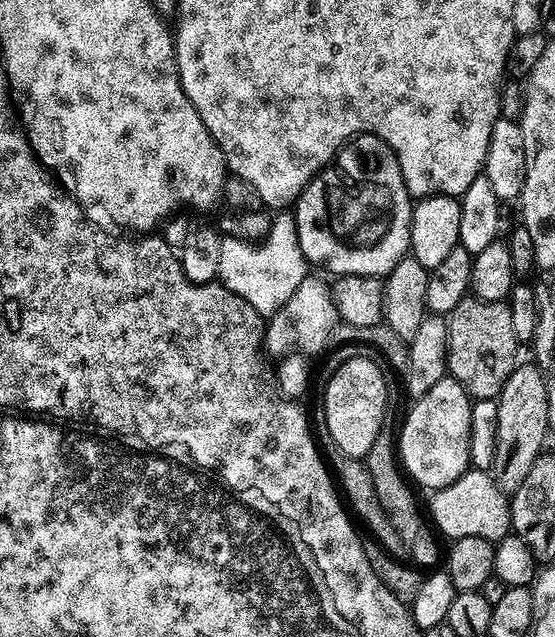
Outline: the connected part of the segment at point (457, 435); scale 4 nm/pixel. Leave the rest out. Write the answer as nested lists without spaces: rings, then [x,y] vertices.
[[[449,374],[412,403],[414,405],[399,428],[397,451],[406,475],[416,485],[421,480],[455,482],[468,470],[472,403],[464,387]]]

